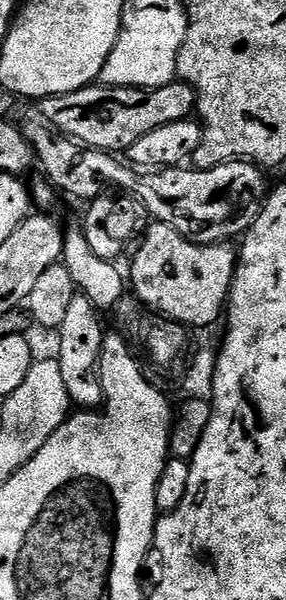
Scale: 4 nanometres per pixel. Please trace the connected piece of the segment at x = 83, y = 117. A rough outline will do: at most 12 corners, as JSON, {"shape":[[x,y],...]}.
{"shape":[[91,85],[41,100],[47,124],[83,148],[129,152],[189,119],[196,92]]}

